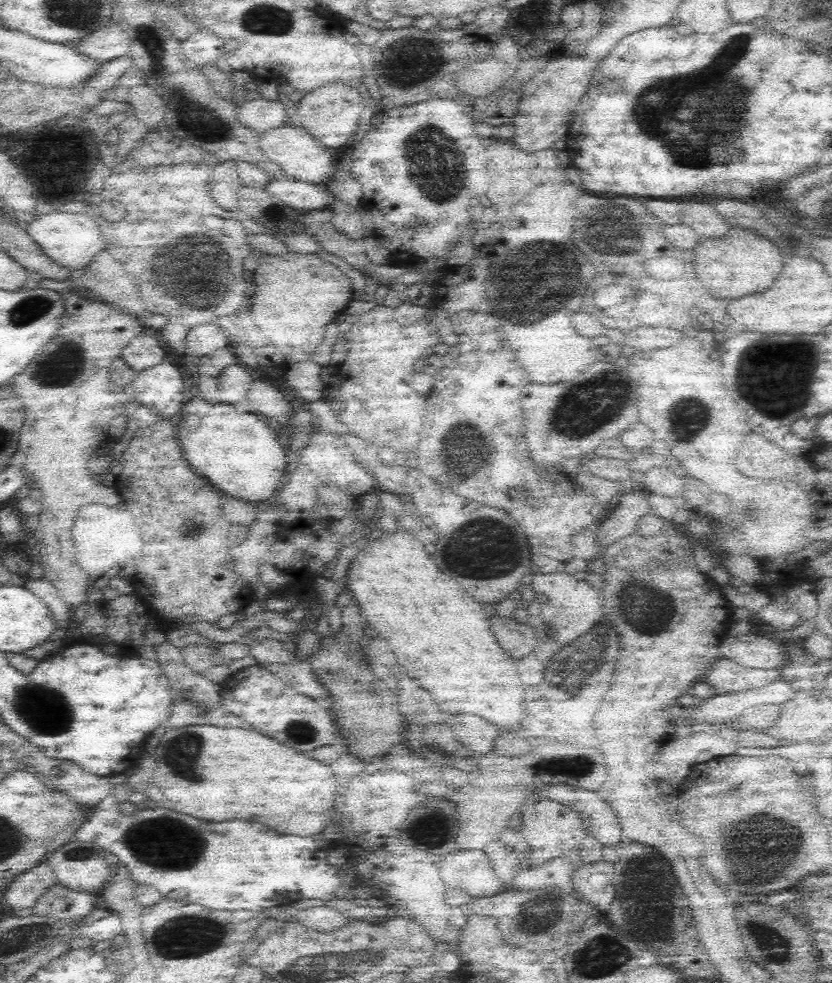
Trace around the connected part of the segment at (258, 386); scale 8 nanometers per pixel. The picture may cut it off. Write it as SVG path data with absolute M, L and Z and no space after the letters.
M256 380L248 392L248 400L252 404L254 414L268 416L276 422L290 422L288 416L292 414L292 402L274 384Z

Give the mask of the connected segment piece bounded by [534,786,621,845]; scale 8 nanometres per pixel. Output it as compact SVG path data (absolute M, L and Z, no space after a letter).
M542 786L534 794L536 798L552 798L572 806L584 818L584 826L604 845L616 845L621 840L619 818L612 807L596 792L576 786Z

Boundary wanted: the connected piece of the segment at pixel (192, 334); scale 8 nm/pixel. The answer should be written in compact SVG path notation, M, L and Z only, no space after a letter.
M208 323L189 330L182 342L184 342L184 354L190 356L210 356L227 344L222 329Z

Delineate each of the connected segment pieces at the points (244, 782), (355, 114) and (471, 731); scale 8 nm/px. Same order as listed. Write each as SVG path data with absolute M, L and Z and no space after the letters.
M186 726L168 730L162 742L174 740L182 730L202 736L202 750L194 762L194 774L202 778L176 778L170 768L156 768L150 782L150 796L160 808L170 808L208 822L244 818L260 822L278 834L320 834L330 826L338 788L330 766L286 748L256 730Z
M342 83L328 84L328 86L318 87L314 92L306 94L298 106L297 113L300 115L301 124L304 129L316 138L317 142L327 149L342 148L342 146L352 144L351 136L357 129L360 114L364 110L362 96L357 89L348 87Z
M470 714L452 716L452 720L458 742L472 752L472 756L488 756L492 752L492 742L500 736L496 726Z

